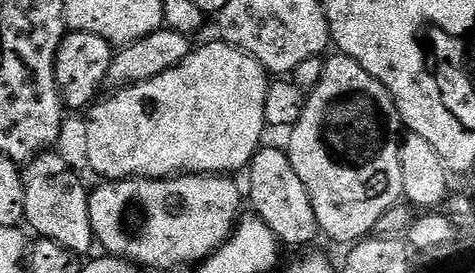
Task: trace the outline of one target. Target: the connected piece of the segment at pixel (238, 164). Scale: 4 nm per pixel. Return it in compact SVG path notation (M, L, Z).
M215 42L206 44L203 48L195 47L191 51L190 57L184 62L180 62L172 70L152 78L148 82L134 84L130 88L117 89L105 100L99 99L85 113L86 116L86 160L90 163L90 168L96 175L102 176L103 181L108 180L131 180L132 178L148 178L149 180L164 180L172 176L183 174L235 174L249 165L250 159L258 153L260 145L263 143L262 131L267 131L268 125L264 118L264 98L268 98L268 86L271 77L266 69L256 62L247 52L241 52L238 48L233 48L231 44Z

